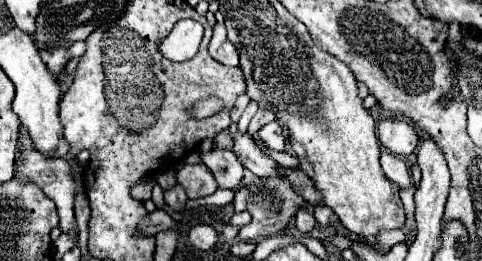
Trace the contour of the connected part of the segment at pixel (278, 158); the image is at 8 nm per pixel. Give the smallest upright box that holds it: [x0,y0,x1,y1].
[261,146,299,167]

